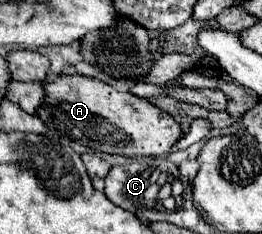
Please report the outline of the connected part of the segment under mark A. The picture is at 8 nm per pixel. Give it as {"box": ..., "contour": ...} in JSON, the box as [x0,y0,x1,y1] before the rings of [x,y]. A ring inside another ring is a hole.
{"box":[37,75,185,157],"contour":[[[61,75],[55,81],[43,83],[43,87],[45,87],[47,97],[37,111],[43,123],[49,129],[53,127],[65,137],[69,137],[71,141],[77,141],[97,153],[113,153],[113,155],[123,155],[123,157],[161,157],[161,155],[167,155],[171,147],[175,147],[175,143],[183,139],[185,135],[183,127],[179,127],[179,123],[175,123],[175,119],[171,119],[171,115],[167,115],[167,111],[163,111],[161,107],[155,107],[147,99],[141,99],[133,93],[117,91],[115,87],[103,81],[89,79],[83,75]]]}

